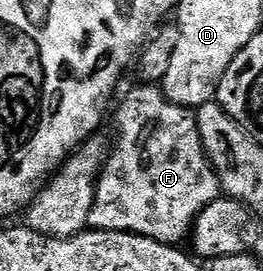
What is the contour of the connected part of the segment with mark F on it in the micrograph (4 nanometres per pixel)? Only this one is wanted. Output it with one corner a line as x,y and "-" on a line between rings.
140,84
137,90
132,90
124,98
124,103
116,110
116,126
120,129
120,139
116,142
116,147
111,147
107,155
104,169
101,170
99,178
96,179
96,195
94,204
90,208
88,226
93,230
113,230
114,232
126,232
127,234
137,234
146,236
150,240
158,240
169,244
180,244
180,241
187,239
192,233
192,224
196,221
198,212
206,208
216,198
221,197
220,181
214,172
214,168
208,163
208,157
204,151
202,140
198,136
198,124
196,123
195,113
189,107
174,104
164,95
163,89
156,84

